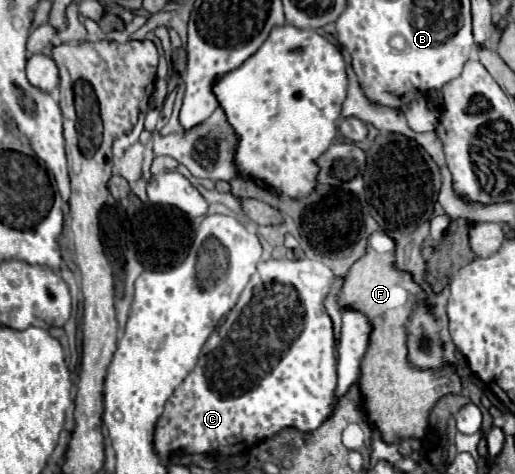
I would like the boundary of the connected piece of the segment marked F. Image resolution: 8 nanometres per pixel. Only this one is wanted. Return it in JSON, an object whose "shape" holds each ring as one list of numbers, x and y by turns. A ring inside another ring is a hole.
{"shape":[[373,248,359,258,345,276,339,304,353,304,369,316,373,324,373,336,369,352,361,362,361,392,369,422,383,434,385,442,397,442,403,438,425,438,429,434,429,412,437,400,445,394,461,394,463,382,453,364,439,368,415,368,407,354,407,324,413,308,427,300,425,290,413,280,413,276,395,266,395,254,377,254]]}

